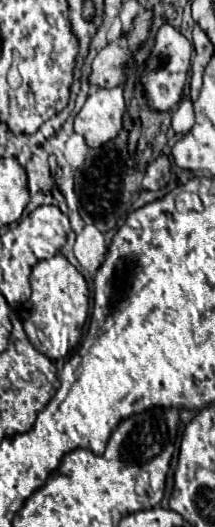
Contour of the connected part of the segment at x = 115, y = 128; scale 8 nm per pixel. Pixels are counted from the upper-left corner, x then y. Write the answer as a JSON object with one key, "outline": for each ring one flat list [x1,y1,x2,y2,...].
{"outline":[[97,88,91,90,87,102,75,116,75,132,85,138,91,148,97,148,111,138,115,138,121,130,125,114,123,88]]}

